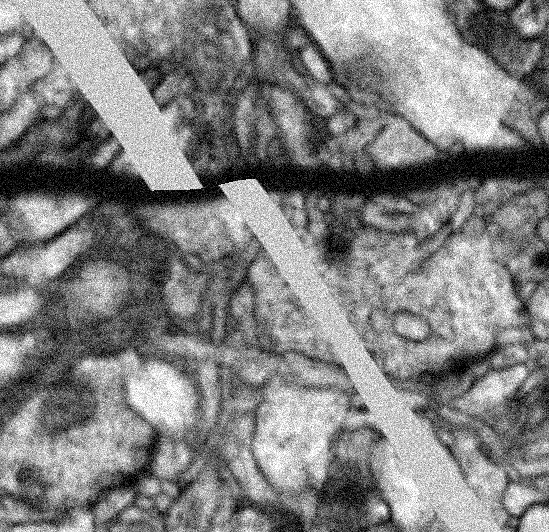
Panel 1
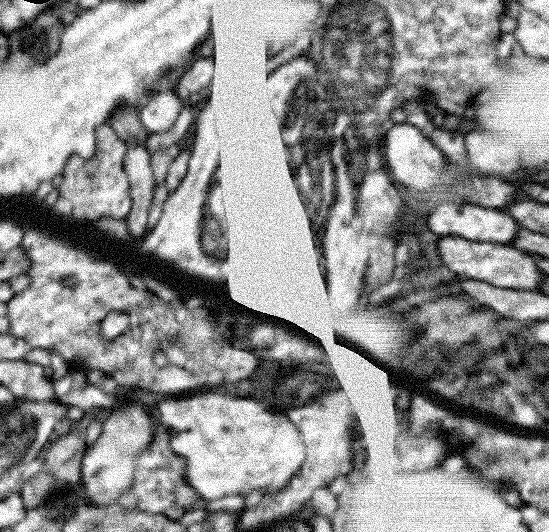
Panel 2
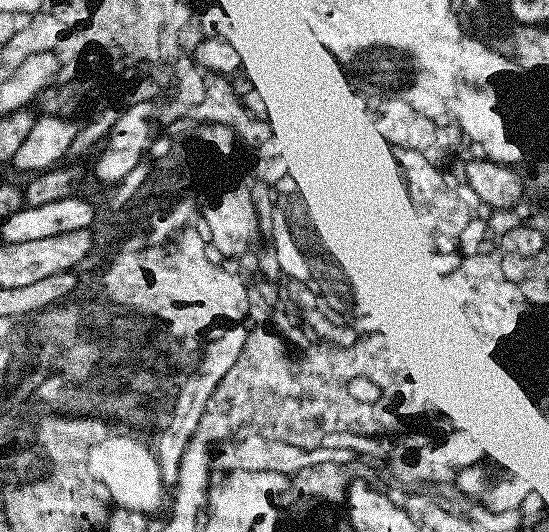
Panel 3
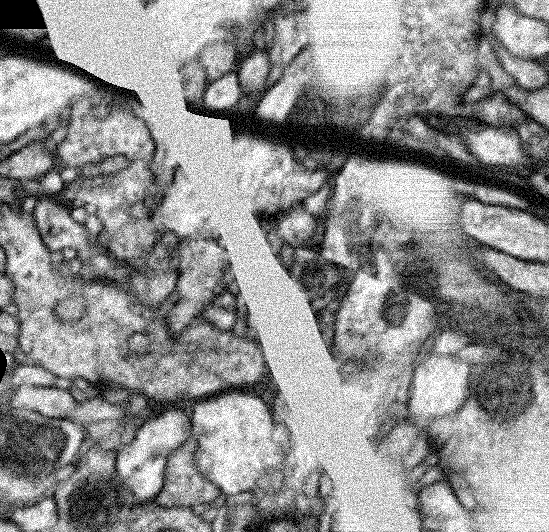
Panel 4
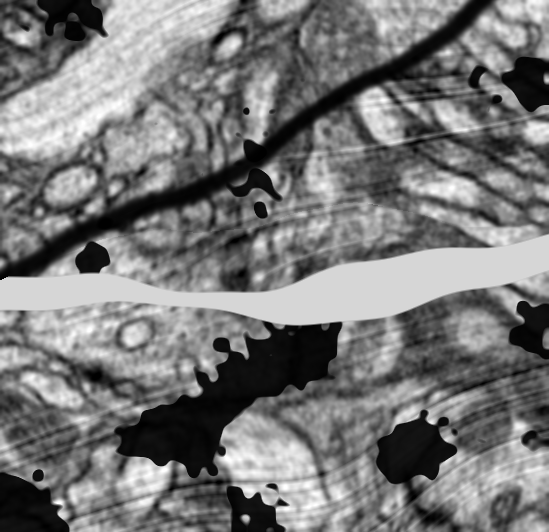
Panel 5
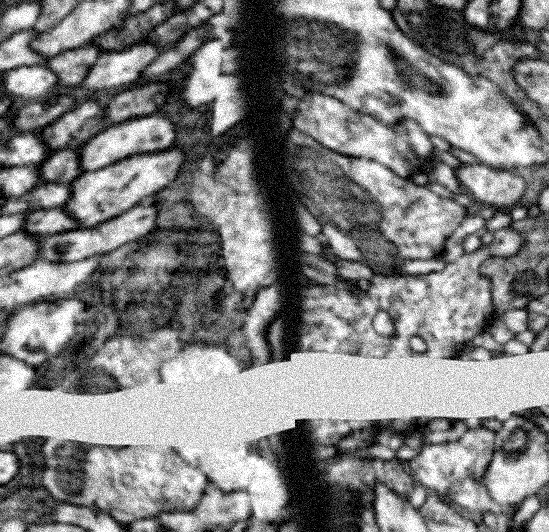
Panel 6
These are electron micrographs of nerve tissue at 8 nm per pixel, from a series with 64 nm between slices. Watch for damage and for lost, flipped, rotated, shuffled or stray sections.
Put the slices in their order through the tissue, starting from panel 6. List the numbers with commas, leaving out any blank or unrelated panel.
6, 3, 1, 5, 2, 4

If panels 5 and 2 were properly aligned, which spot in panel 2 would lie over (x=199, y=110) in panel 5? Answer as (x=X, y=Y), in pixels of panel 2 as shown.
(x=153, y=157)

